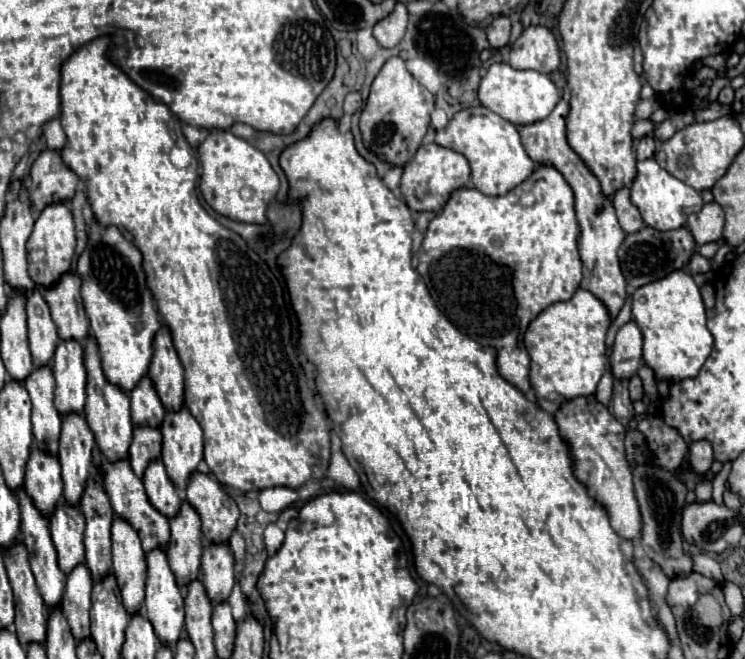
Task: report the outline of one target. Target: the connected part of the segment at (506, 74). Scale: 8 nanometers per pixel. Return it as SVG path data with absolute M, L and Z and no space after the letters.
M494 62L480 80L478 98L482 106L512 124L532 124L544 120L554 110L560 100L560 92L548 74L536 70L516 70L506 62Z

